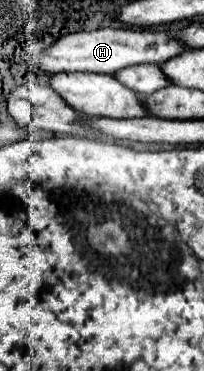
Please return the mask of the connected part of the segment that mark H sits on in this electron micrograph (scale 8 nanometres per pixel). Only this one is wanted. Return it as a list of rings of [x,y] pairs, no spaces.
[[[99,29],[99,31],[81,31],[67,33],[59,37],[51,47],[39,49],[27,57],[27,63],[39,71],[61,73],[61,71],[87,71],[87,73],[117,73],[123,67],[139,63],[165,63],[173,55],[179,55],[185,47],[171,39],[165,31],[133,31],[133,29]]]

